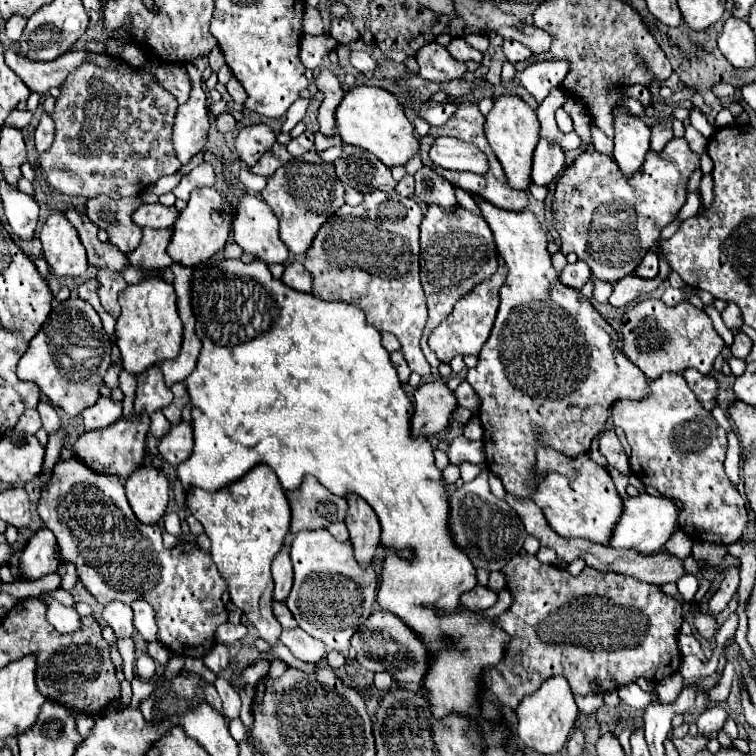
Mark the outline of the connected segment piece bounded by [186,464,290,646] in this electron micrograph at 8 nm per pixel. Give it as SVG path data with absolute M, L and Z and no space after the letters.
M268 464L254 466L244 478L216 492L192 488L186 492L186 506L212 540L210 554L218 572L228 582L232 602L246 614L248 622L256 626L260 638L270 646L278 644L282 626L272 614L274 580L270 576L270 564L288 534L290 506L274 470Z

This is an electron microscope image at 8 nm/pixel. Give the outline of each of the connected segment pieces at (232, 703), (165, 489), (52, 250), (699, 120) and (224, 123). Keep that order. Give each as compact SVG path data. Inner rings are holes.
M216 678L214 686L216 686L216 690L218 690L220 698L222 698L224 716L226 716L228 720L238 718L238 714L240 714L240 696L236 694L236 690L234 690L234 688L230 686L230 682L224 680L224 678Z
M140 466L124 486L128 504L142 524L156 524L164 516L170 500L170 484L162 470Z
M62 212L48 216L40 232L42 250L48 266L56 276L82 276L88 268L86 250L76 228Z
M692 108L688 120L690 120L690 124L692 124L692 126L694 126L694 128L704 136L704 138L710 138L710 136L714 134L714 126L706 120L706 116L704 116L700 110Z
M222 112L218 118L216 118L216 126L220 132L230 132L236 128L236 120L230 112Z

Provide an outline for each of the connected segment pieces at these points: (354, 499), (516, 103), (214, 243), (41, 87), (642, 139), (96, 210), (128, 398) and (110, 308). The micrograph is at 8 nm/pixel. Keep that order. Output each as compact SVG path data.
M350 494L346 500L348 500L348 514L344 522L348 526L350 540L354 544L354 556L362 566L366 566L368 562L372 562L372 556L380 546L380 522L372 506L360 496Z
M502 94L494 98L492 110L486 114L486 138L492 146L498 162L502 164L508 184L516 190L526 190L530 186L530 170L532 170L532 152L536 148L536 142L540 140L538 130L538 118L534 110L516 94Z
M198 188L192 192L188 206L178 216L172 238L168 244L168 254L174 262L182 266L198 266L202 262L208 262L216 252L220 252L228 240L230 222L234 216L234 202L226 202L224 194L214 188Z
M4 48L4 58L6 58L6 64L26 82L26 86L32 92L40 92L40 94L46 94L52 86L60 88L64 78L68 78L68 74L76 70L76 66L82 66L84 62L92 62L106 70L118 66L106 54L88 54L86 50L64 54L52 62L32 62L16 54L14 50Z
M620 112L614 116L614 160L626 176L632 176L650 148L650 128L636 116Z
M102 194L100 198L86 200L84 214L88 216L88 220L94 226L104 228L108 232L110 242L118 250L128 254L140 244L142 228L136 226L132 220L132 214L138 210L140 204L142 204L140 196L112 200L112 198L104 198L104 194Z
M122 368L119 374L119 388L122 390L125 396L122 402L122 414L126 418L130 418L130 416L133 415L133 403L136 387L136 376L130 374L128 371Z
M98 268L96 280L98 280L98 296L100 296L100 304L104 306L106 312L110 312L110 314L116 318L116 316L120 314L118 294L120 294L128 284L124 282L124 278L120 278L120 272L104 270L104 268Z

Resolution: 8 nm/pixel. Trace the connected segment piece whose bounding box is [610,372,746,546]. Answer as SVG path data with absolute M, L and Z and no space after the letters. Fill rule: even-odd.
M668 372L662 374L658 380L650 382L652 390L650 396L644 400L618 400L612 404L612 420L614 426L622 428L628 444L632 448L630 454L630 468L642 480L644 486L656 488L664 496L672 496L684 502L684 510L678 516L680 528L692 542L712 542L720 546L728 546L742 538L746 528L746 500L740 492L730 484L724 472L724 458L726 458L726 432L718 426L714 416L704 410L704 406L696 400L694 392L688 388L680 374Z

